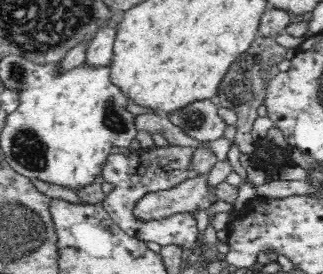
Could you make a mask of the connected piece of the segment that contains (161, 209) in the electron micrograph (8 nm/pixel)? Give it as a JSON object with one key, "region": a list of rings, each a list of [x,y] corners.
{"region":[[[194,174],[190,179],[185,180],[176,188],[163,191],[151,191],[143,195],[134,206],[133,214],[139,217],[141,221],[154,221],[167,218],[172,214],[191,213],[196,210],[204,210],[208,212],[213,208],[213,204],[217,204],[217,191],[208,184],[208,176],[205,174]]]}

